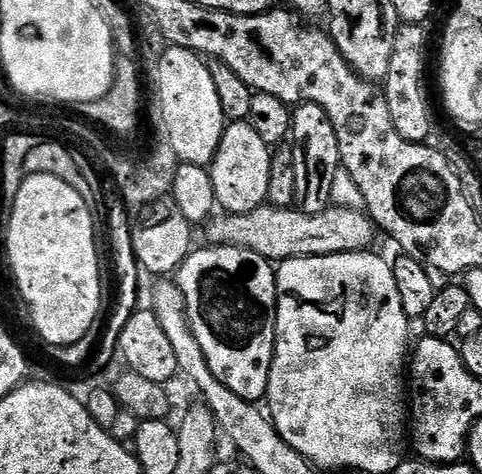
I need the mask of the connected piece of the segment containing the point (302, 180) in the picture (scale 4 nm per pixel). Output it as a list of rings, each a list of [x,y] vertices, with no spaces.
[[[304,102],[292,110],[290,145],[294,152],[295,205],[305,214],[327,210],[332,205],[330,187],[334,184],[334,172],[340,166],[340,149],[334,124],[330,124],[330,116],[326,116],[318,104]]]

